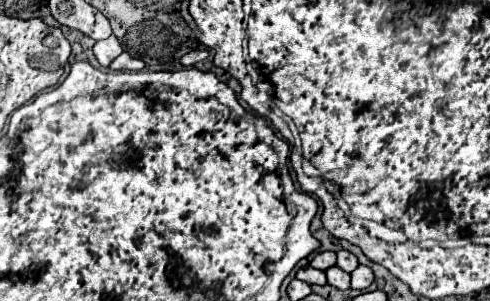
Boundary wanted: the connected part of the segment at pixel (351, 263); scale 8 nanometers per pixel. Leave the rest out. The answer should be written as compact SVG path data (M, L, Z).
M341 250L341 252L337 252L337 266L341 270L345 270L345 272L353 272L359 266L359 262L357 262L357 258L351 252Z

